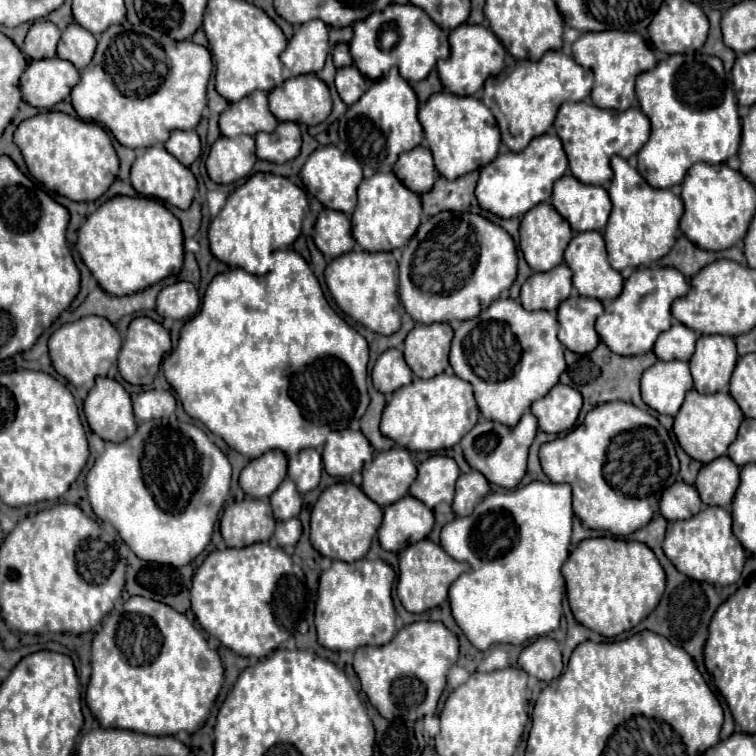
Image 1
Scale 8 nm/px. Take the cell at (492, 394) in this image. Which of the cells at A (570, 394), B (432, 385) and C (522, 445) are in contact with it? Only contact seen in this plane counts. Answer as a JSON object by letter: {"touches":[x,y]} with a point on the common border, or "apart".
{"A":{"touches":[543,396]},"B":{"touches":[471,388]},"C":{"touches":[502,422]}}

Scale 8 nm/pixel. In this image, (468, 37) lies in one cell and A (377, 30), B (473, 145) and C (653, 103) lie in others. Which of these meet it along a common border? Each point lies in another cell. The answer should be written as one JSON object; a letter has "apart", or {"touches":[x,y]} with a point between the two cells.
{"A":{"touches":[449,50]},"B":{"touches":[460,94]},"C":"apart"}

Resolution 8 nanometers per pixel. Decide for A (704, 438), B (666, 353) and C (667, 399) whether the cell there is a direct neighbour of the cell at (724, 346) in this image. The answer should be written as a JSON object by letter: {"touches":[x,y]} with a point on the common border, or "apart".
{"A":{"touches":[709,393]},"B":{"touches":[694,348]},"C":{"touches":[691,374]}}

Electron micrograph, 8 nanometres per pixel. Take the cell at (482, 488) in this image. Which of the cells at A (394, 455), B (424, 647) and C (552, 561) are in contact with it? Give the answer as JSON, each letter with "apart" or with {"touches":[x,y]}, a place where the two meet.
{"A":"apart","B":"apart","C":{"touches":[474,508]}}

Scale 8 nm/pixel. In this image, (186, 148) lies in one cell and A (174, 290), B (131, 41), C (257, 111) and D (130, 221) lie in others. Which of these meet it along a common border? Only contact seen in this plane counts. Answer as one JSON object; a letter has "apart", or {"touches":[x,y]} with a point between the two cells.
{"A":"apart","B":{"touches":[177,129]},"C":"apart","D":"apart"}

